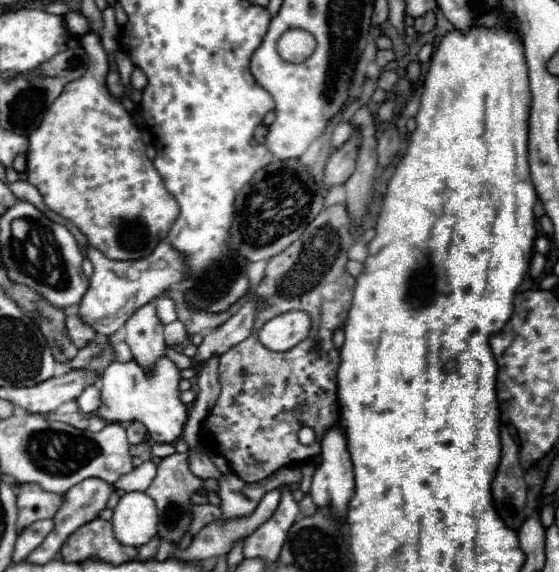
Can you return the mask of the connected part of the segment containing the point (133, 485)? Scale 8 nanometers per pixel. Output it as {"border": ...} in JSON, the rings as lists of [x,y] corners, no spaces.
{"border":[[[148,459],[142,465],[138,465],[134,471],[130,471],[128,475],[120,477],[116,483],[116,489],[120,489],[120,483],[122,483],[122,489],[126,491],[146,491],[154,475],[156,475],[156,463]]]}

